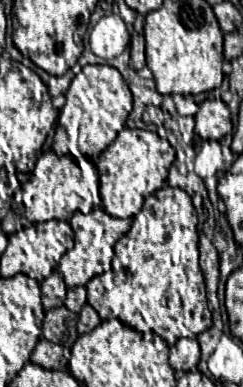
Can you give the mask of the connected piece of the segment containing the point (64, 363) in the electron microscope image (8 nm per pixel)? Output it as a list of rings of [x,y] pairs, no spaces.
[[[40,340],[32,352],[30,362],[42,366],[42,368],[50,368],[50,370],[66,370],[68,368],[68,360],[62,354],[62,346],[60,344],[52,344],[48,340]]]

